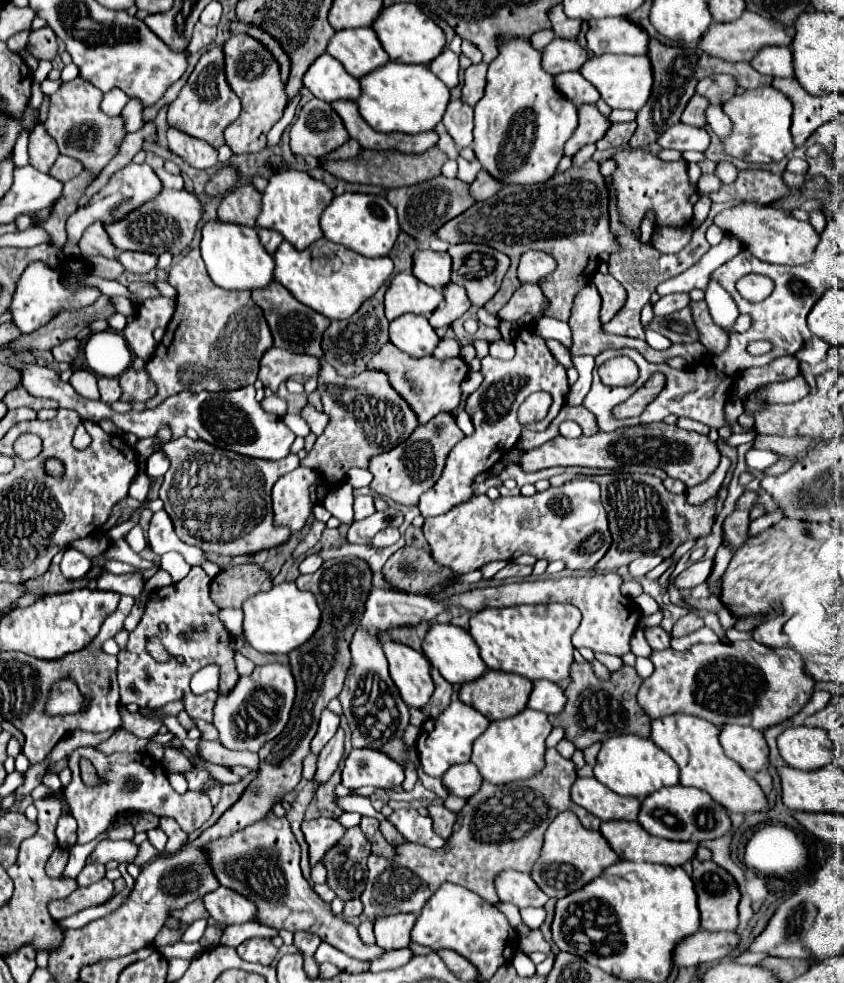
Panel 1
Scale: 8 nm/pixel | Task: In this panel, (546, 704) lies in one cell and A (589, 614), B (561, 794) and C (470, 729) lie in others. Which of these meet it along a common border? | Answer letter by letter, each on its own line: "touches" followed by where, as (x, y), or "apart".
A: apart
B: apart
C: apart

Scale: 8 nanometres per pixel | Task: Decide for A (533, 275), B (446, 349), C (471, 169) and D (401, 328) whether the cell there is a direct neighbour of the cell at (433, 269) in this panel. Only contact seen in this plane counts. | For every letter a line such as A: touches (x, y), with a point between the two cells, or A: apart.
A: apart
B: apart
C: apart
D: apart

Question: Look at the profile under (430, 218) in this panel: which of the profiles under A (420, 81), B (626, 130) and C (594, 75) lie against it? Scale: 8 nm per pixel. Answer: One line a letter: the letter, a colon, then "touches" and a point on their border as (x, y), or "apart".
A: apart
B: apart
C: apart

